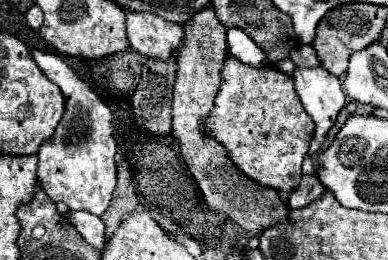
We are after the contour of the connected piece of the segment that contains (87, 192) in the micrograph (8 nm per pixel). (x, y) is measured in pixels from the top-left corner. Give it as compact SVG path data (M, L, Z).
M32 51L32 59L42 73L60 87L66 99L66 115L54 135L38 151L38 183L46 195L58 203L66 203L72 211L90 211L102 215L108 209L116 187L116 129L112 109L60 59L56 53Z

